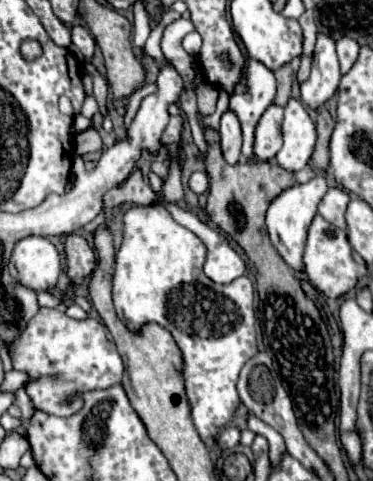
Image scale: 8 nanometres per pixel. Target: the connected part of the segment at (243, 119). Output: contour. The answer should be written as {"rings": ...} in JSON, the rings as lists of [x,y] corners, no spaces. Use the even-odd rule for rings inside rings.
{"rings":[[[250,59],[248,61],[248,93],[230,97],[230,109],[238,115],[242,133],[244,133],[242,155],[248,161],[254,159],[254,127],[258,125],[262,111],[266,111],[266,107],[270,107],[270,103],[274,101],[274,95],[276,95],[274,73],[266,69],[260,61]]]}

